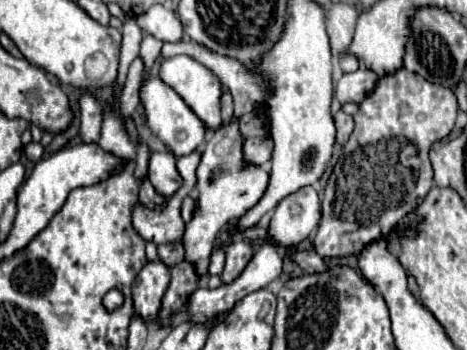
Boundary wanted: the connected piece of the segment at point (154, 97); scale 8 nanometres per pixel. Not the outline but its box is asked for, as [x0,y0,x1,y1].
[141,78,207,156]

